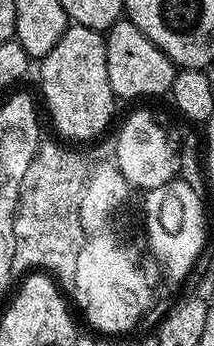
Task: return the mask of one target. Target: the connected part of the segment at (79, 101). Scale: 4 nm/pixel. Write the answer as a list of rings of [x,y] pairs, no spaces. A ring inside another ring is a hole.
[[[71,25],[38,64],[47,111],[56,129],[67,139],[95,139],[111,123],[117,96],[109,85],[106,48],[104,32]]]

